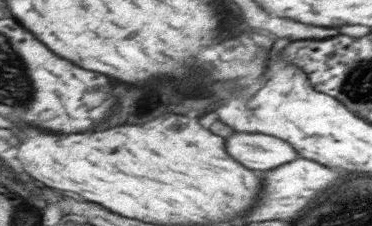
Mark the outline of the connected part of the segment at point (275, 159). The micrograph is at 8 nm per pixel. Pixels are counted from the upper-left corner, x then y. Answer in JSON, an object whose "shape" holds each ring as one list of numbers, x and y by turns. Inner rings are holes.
{"shape":[[262,133,232,135,228,139,228,153,232,153,232,157,236,157,240,163,248,165,248,169,258,171,270,171,298,157,288,143]]}

